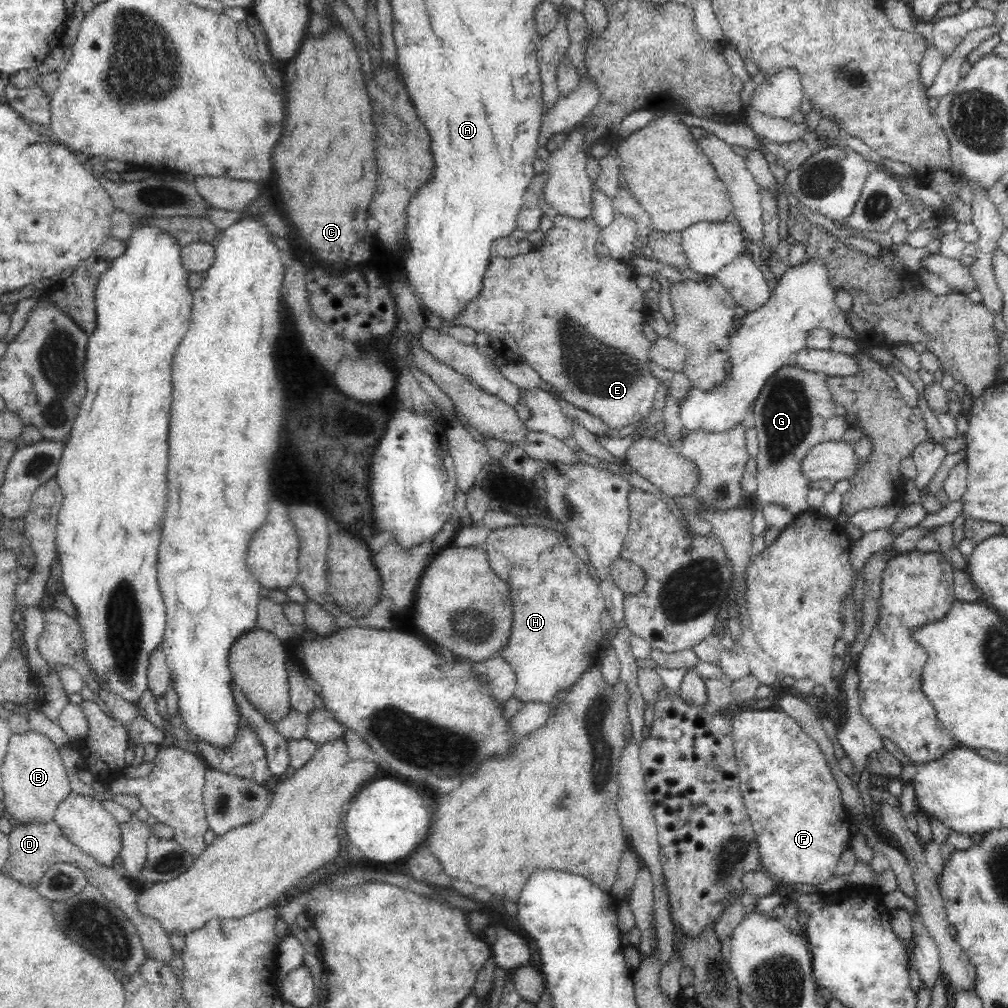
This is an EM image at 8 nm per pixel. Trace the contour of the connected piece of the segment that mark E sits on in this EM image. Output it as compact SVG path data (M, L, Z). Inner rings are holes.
M558 214L553 220L553 226L544 233L544 237L540 242L540 246L528 253L519 253L518 256L506 259L502 257L492 256L488 262L488 268L485 269L482 278L480 294L474 300L470 300L465 305L464 312L460 316L456 316L452 322L443 322L439 320L441 325L447 329L452 325L466 326L477 333L486 333L489 336L489 348L491 348L494 358L497 360L505 360L509 362L526 362L536 372L544 382L548 382L552 389L560 393L564 400L568 403L582 409L586 412L600 418L612 431L618 432L624 427L639 422L648 416L650 408L654 402L654 394L660 381L650 372L649 348L652 342L648 340L643 333L643 322L649 316L649 312L643 301L644 292L636 285L637 274L625 262L614 260L610 256L605 257L596 253L596 247L599 244L599 232L601 228L593 220L588 218L585 220L572 219L570 216ZM536 267L548 267L548 272L536 272Z

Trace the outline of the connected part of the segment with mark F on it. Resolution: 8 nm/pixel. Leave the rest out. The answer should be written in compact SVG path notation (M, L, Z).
M771 709L742 711L732 718L732 722L733 744L740 777L739 789L743 792L744 804L747 813L750 815L754 832L756 833L757 847L759 848L762 864L764 864L763 868L768 871L768 875L780 884L796 883L817 886L821 882L832 878L832 876L835 875L835 868L838 866L838 860L840 860L842 852L850 847L850 840L852 840L853 835L853 832L850 830L852 820L847 814L842 800L841 790L839 789L834 775L831 773L820 745L806 734L806 731L800 727L798 721L788 716L784 711L775 711Z

